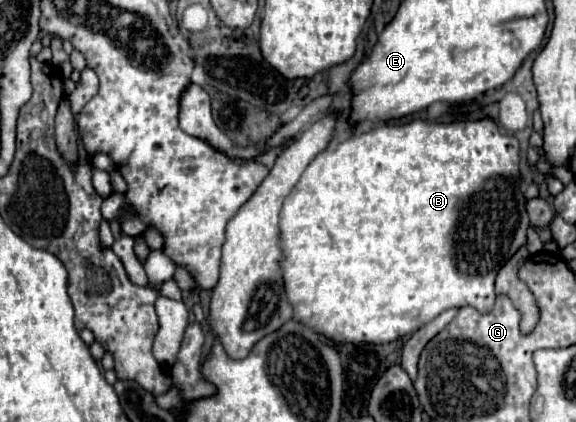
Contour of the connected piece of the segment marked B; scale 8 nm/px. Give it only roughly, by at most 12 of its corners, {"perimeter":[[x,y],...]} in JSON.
{"perimeter":[[415,118],[285,198],[293,318],[385,344],[489,312],[519,142]]}

